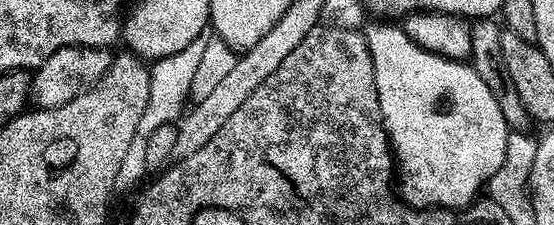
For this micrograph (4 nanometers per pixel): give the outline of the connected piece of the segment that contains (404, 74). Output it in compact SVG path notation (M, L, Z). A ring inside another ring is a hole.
M374 21L370 28L365 28L364 34L366 44L372 53L372 65L376 73L376 93L380 97L380 113L382 123L386 127L386 135L390 138L392 148L392 158L396 164L396 187L400 192L403 203L409 203L415 209L465 209L479 198L480 192L487 186L490 179L500 169L505 160L506 147L511 143L512 130L506 123L498 99L492 89L480 79L480 75L474 71L469 62L456 59L446 59L443 55L432 53L420 45L413 43L408 37L408 33L403 31L401 26L392 24L390 21Z

